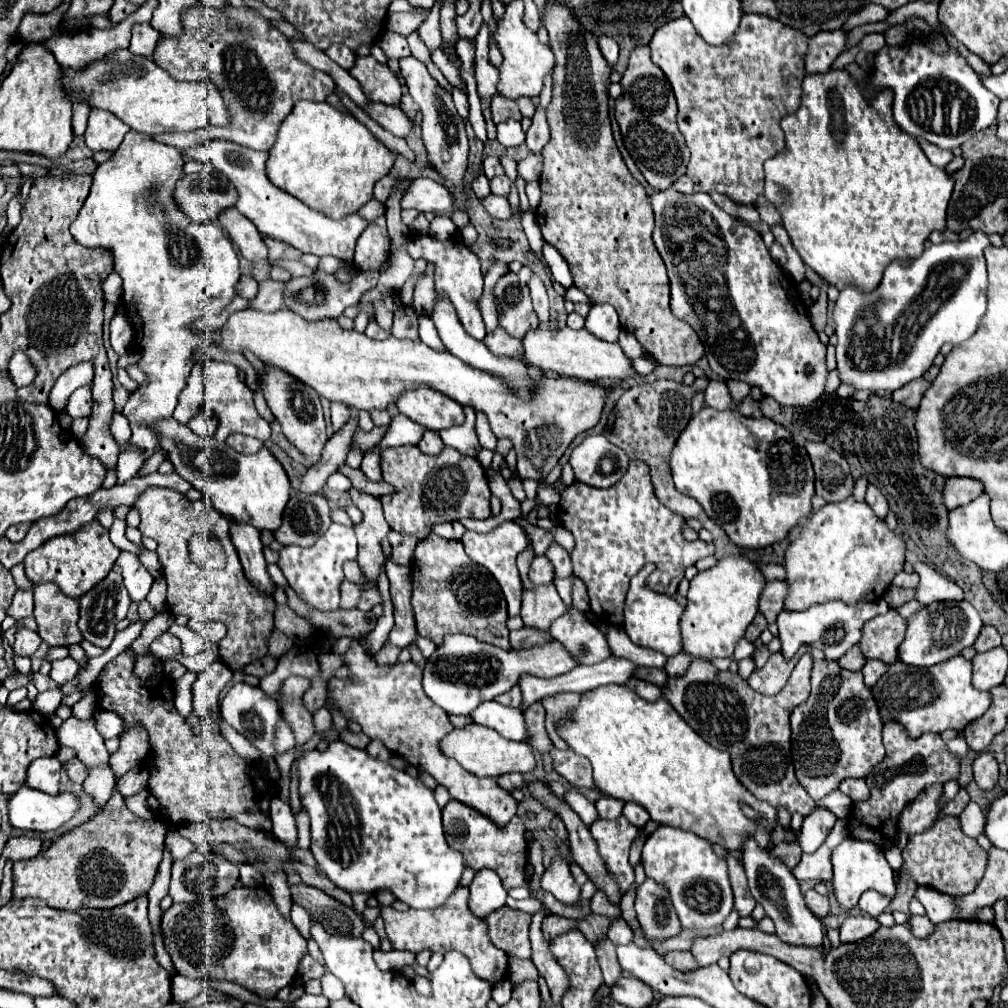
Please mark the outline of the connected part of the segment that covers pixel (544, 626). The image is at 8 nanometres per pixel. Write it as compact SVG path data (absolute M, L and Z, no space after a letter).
M552 584L546 586L534 586L532 590L526 590L522 596L522 620L524 626L536 628L540 632L548 632L550 624L568 612L568 606L558 596L556 588Z

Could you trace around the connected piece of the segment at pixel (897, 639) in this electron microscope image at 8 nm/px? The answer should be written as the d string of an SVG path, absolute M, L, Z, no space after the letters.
M890 608L888 614L876 616L868 620L862 628L862 638L858 642L866 660L882 660L884 664L892 664L896 660L896 652L900 642L904 640L904 624L906 620Z

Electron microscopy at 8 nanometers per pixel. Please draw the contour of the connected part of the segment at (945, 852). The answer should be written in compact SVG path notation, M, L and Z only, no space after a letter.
M944 816L934 822L922 834L914 834L904 848L904 866L900 874L910 874L920 886L940 886L938 892L950 896L964 896L970 894L976 884L982 880L984 870L988 866L988 854L984 848L978 846L974 838L968 838L960 830L960 820L954 816Z

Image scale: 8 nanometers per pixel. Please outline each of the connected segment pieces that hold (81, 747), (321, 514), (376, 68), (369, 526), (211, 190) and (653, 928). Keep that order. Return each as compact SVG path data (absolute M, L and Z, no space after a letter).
M72 716L70 720L62 722L62 726L58 728L58 742L60 742L60 746L72 748L72 750L76 752L76 758L86 764L88 776L86 776L86 780L82 782L82 790L84 790L86 796L92 798L96 812L102 812L102 810L106 808L106 804L108 804L112 792L114 792L116 776L114 776L114 772L112 772L112 768L110 768L110 754L108 754L108 750L106 750L106 746L104 746L104 738L102 738L102 736L98 734L98 730L94 728L94 718L90 718L90 720L76 720L76 718Z
M296 496L290 498L284 510L282 528L274 532L278 542L312 546L332 524L330 508L320 496Z
M356 56L356 64L352 66L350 74L360 82L362 92L372 102L382 102L388 106L400 104L400 82L390 72L388 66L382 66L372 56Z
M351 488L349 495L353 503L362 510L364 520L354 526L358 536L358 564L370 580L378 580L380 568L386 562L380 542L388 536L390 526L384 520L383 508L378 497Z
M214 168L202 174L188 174L176 186L176 202L194 222L216 220L222 210L236 204L236 196L236 188Z
M646 880L636 890L634 908L644 936L650 942L662 942L680 934L682 928L676 910L672 908L672 900L668 898L668 892L664 892L664 888L660 888L660 884L654 880Z

